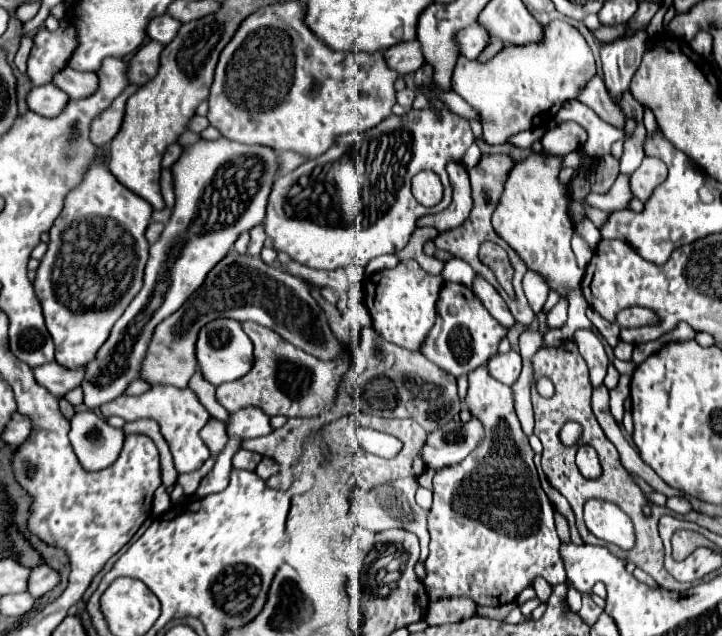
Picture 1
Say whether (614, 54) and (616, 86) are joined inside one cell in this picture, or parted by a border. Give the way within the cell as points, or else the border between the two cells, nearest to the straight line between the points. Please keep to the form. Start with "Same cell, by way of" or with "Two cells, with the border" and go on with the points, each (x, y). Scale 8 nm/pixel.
Same cell, by way of (615, 80)

